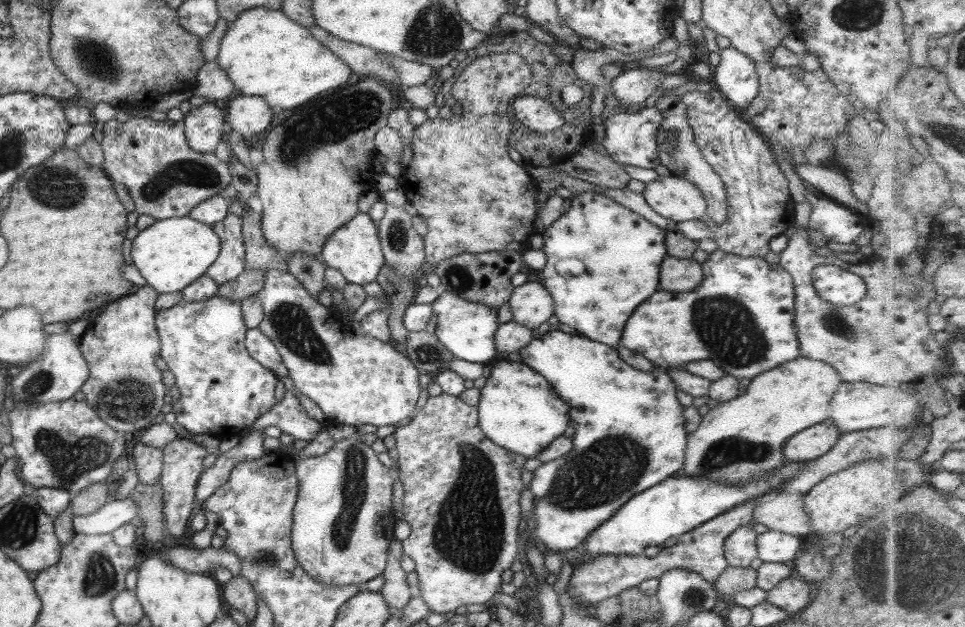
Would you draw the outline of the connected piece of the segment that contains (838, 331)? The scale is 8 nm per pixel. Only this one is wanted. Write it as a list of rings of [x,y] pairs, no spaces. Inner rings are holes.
[[[795,228],[797,232],[792,238],[787,238],[785,248],[779,253],[779,261],[777,264],[785,269],[792,278],[794,288],[794,306],[792,326],[795,328],[796,339],[798,340],[800,356],[806,359],[818,360],[829,364],[839,374],[843,383],[867,382],[869,384],[877,384],[877,386],[887,386],[889,382],[895,382],[894,386],[901,387],[901,382],[909,385],[915,385],[919,382],[919,374],[921,376],[931,376],[931,378],[939,378],[943,380],[947,368],[947,352],[949,352],[945,342],[937,342],[935,340],[935,332],[929,326],[929,310],[927,306],[931,304],[937,296],[937,292],[931,285],[925,286],[923,292],[917,298],[899,298],[897,289],[894,292],[883,290],[883,284],[890,284],[894,281],[897,284],[899,276],[890,274],[883,276],[881,272],[881,264],[861,264],[854,258],[846,258],[837,255],[832,257],[821,257],[815,255],[809,249],[809,241],[805,235],[805,229]],[[820,264],[833,264],[843,270],[848,270],[857,276],[860,276],[866,284],[866,295],[851,306],[833,306],[824,300],[819,299],[815,290],[811,286],[811,270]]]

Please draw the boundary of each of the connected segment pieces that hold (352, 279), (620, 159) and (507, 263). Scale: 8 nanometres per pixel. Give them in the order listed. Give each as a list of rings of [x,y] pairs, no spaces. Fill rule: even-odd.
[[[367,213],[355,214],[343,226],[331,232],[324,240],[317,257],[329,268],[338,270],[345,277],[347,283],[362,286],[362,284],[373,281],[379,267],[384,262],[376,223],[369,218]]]
[[[644,107],[635,113],[628,114],[625,109],[602,119],[604,137],[599,140],[605,149],[607,156],[617,164],[627,166],[639,166],[651,170],[660,164],[656,151],[656,132],[662,121],[662,114],[655,107]]]
[[[491,251],[482,253],[461,253],[456,257],[439,261],[432,272],[440,280],[439,289],[449,291],[469,302],[478,302],[486,307],[498,309],[508,302],[514,287],[510,283],[513,273],[523,270],[519,251]]]

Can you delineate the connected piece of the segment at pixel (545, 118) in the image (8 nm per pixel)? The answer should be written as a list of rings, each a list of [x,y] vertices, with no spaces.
[[[535,95],[515,97],[509,111],[514,121],[541,134],[551,132],[564,123],[562,114],[547,99]]]

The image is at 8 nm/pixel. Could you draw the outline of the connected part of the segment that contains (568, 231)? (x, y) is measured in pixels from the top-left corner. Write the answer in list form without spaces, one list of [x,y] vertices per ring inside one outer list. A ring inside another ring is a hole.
[[[583,194],[571,200],[571,206],[563,211],[561,216],[540,233],[542,238],[542,251],[546,256],[546,263],[541,270],[543,276],[543,288],[553,299],[553,314],[558,322],[570,326],[577,333],[589,340],[615,346],[621,338],[621,328],[625,320],[631,316],[633,308],[647,300],[658,284],[658,272],[661,261],[667,251],[664,245],[666,230],[657,228],[654,224],[631,212],[613,200],[607,200],[602,195],[584,196]],[[565,258],[577,258],[583,264],[584,275],[561,276],[555,270],[555,264]]]

